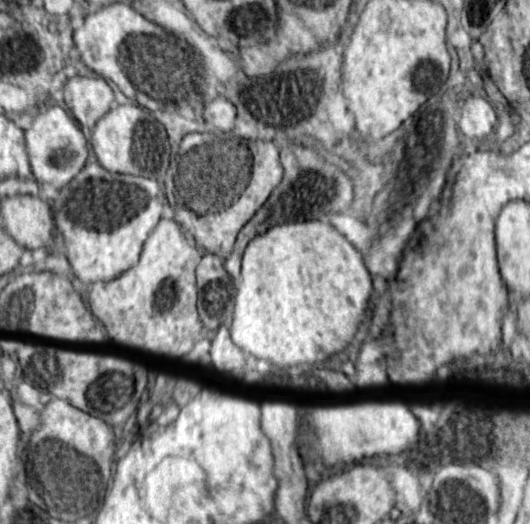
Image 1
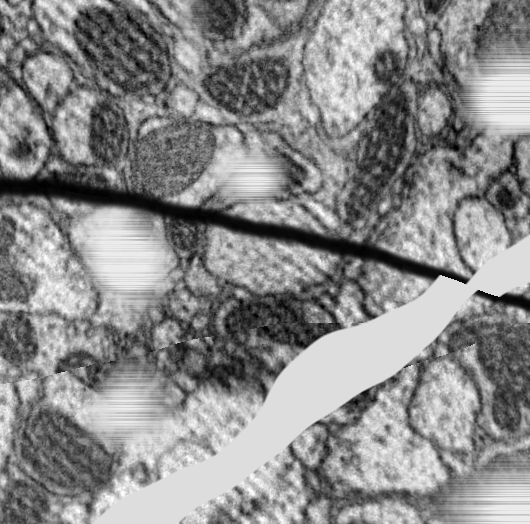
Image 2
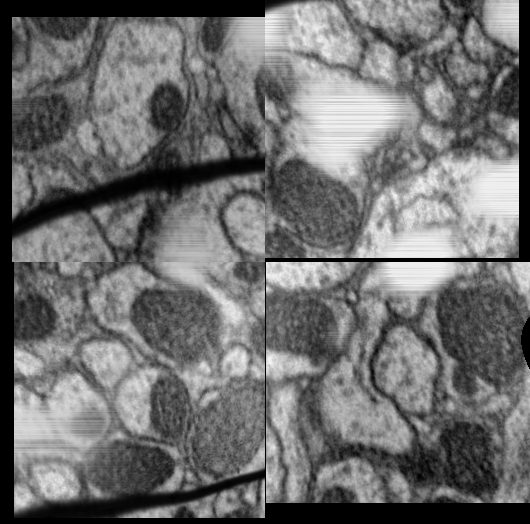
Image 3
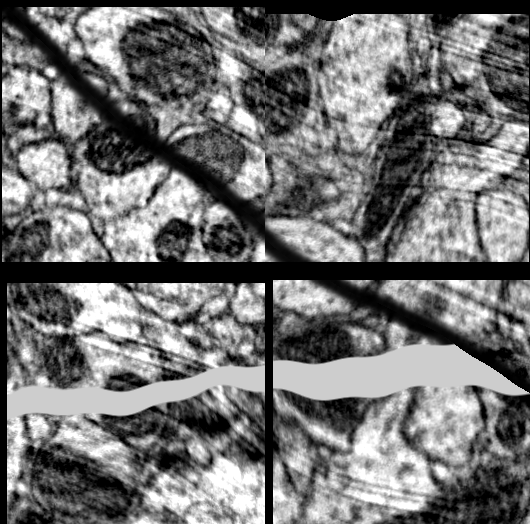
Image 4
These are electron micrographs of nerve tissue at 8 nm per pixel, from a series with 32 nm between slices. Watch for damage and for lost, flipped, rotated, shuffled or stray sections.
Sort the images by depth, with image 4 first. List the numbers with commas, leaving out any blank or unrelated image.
4, 2, 1, 3

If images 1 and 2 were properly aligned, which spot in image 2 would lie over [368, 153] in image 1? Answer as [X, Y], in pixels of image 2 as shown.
[335, 145]

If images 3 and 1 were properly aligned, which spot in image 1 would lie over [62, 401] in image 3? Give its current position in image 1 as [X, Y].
[40, 134]

